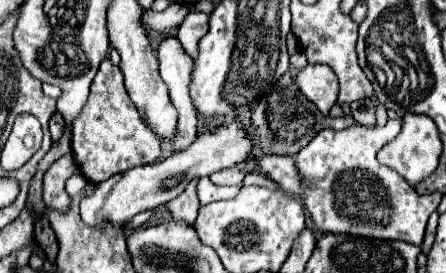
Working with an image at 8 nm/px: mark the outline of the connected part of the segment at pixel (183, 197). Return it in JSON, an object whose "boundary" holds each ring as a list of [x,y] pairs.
{"boundary":[[[198,179],[190,181],[188,187],[184,189],[184,193],[180,193],[176,199],[168,201],[166,207],[172,215],[172,219],[194,225],[198,209],[200,209],[200,201],[198,201],[198,195],[196,195],[196,183],[198,183]]]}

